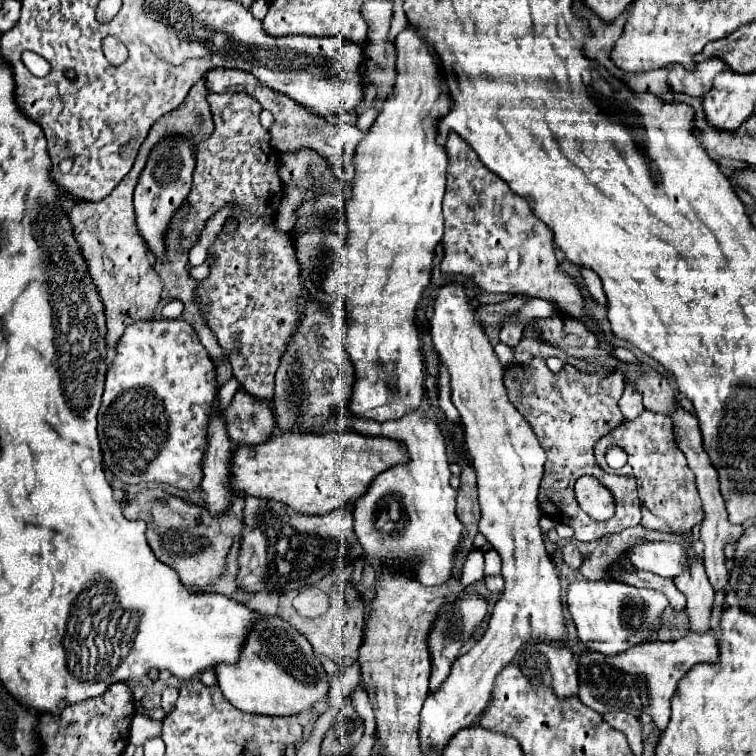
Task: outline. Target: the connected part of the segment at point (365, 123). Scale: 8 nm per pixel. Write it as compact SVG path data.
M374 107L369 108L364 114L358 118L358 128L362 132L366 132L377 116L377 111Z

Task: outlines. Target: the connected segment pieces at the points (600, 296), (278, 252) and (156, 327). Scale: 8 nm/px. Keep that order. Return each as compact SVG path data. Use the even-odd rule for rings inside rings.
M584 269L584 271L582 271L582 277L586 279L586 289L590 291L592 299L596 299L598 303L606 303L606 297L604 297L604 291L602 291L602 281L600 281L600 277L598 277L592 269Z
M208 93L208 103L210 111L214 117L214 133L206 141L202 141L196 149L196 169L194 169L194 183L192 191L188 195L188 203L192 205L192 213L186 217L182 235L182 249L190 249L200 231L204 229L204 223L226 203L236 203L242 213L234 215L238 219L238 229L234 233L220 233L214 245L210 247L208 253L214 253L218 259L210 267L210 277L200 281L196 289L196 297L202 299L206 307L206 321L212 327L212 331L218 337L218 343L226 349L230 363L232 363L232 373L240 381L240 385L260 397L260 399L270 399L274 395L274 371L278 367L278 359L284 351L284 345L290 341L290 335L294 331L294 325L298 323L298 313L296 305L292 303L294 297L304 295L302 283L298 279L298 261L294 255L292 241L288 233L278 233L274 229L274 215L280 207L280 199L284 195L282 181L278 179L278 159L280 155L272 149L270 145L270 135L268 131L260 125L260 111L262 105L248 93ZM232 337L238 339L238 353L234 353L234 343Z
M138 321L122 333L116 359L106 373L106 389L98 411L98 437L104 465L124 483L156 481L182 491L200 489L206 423L216 397L216 367L186 321Z

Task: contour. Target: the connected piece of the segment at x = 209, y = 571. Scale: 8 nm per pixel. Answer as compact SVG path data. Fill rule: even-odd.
M144 489L140 491L134 499L130 499L126 505L124 505L124 517L126 519L142 519L146 523L146 537L148 537L148 545L152 547L154 555L166 563L168 567L172 567L180 581L192 589L202 589L204 585L212 583L222 571L224 571L224 557L232 545L232 537L224 537L220 533L220 527L218 527L218 519L210 519L210 515L206 515L206 509L204 507L198 507L198 505L192 505L192 503L186 503L182 499L176 499L160 489Z

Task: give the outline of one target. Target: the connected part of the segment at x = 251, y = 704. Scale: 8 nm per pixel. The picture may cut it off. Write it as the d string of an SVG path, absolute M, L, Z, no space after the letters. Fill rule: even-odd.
M278 615L264 617L258 627L254 627L250 639L246 639L240 663L234 667L216 667L216 675L224 697L236 709L272 717L288 717L310 711L318 701L326 699L330 691L328 675L320 659L314 655L312 645Z

